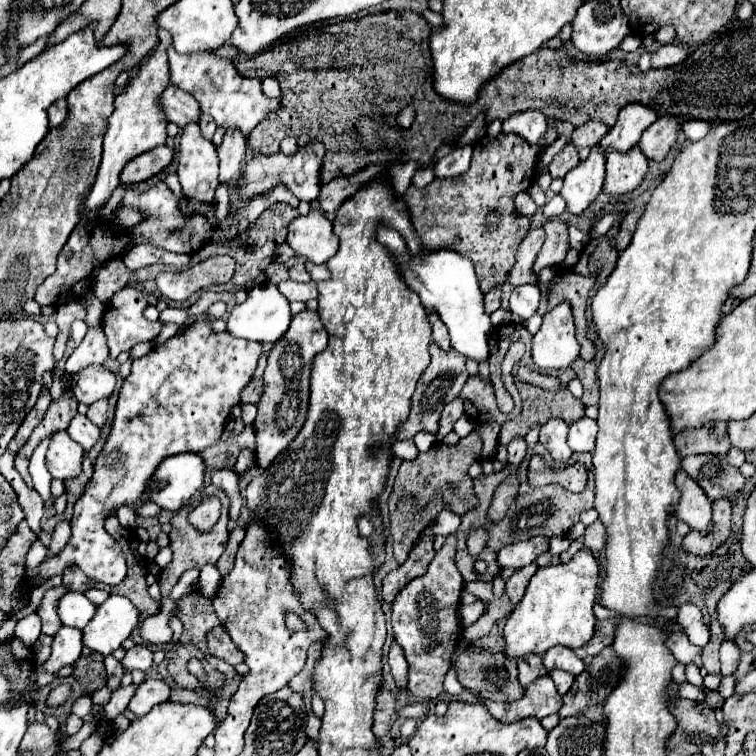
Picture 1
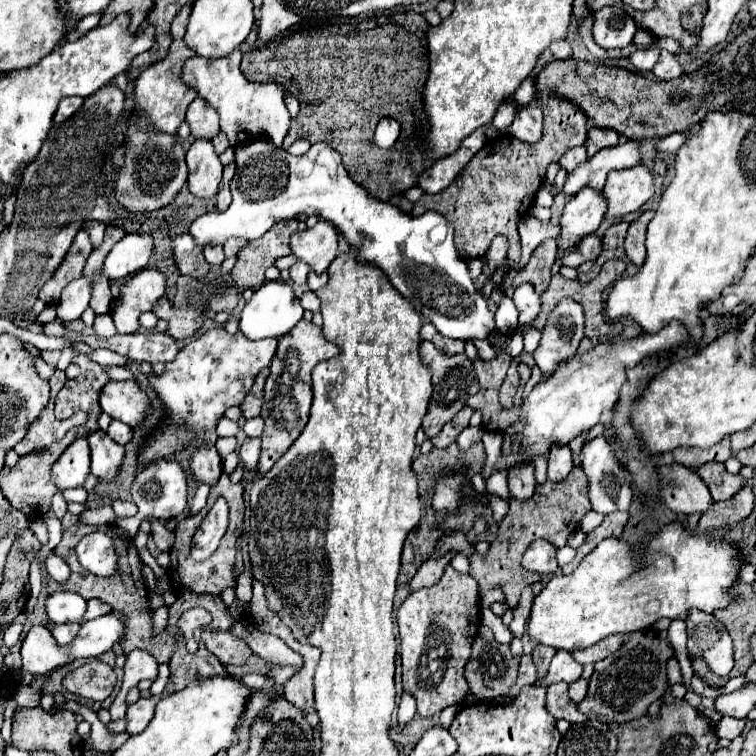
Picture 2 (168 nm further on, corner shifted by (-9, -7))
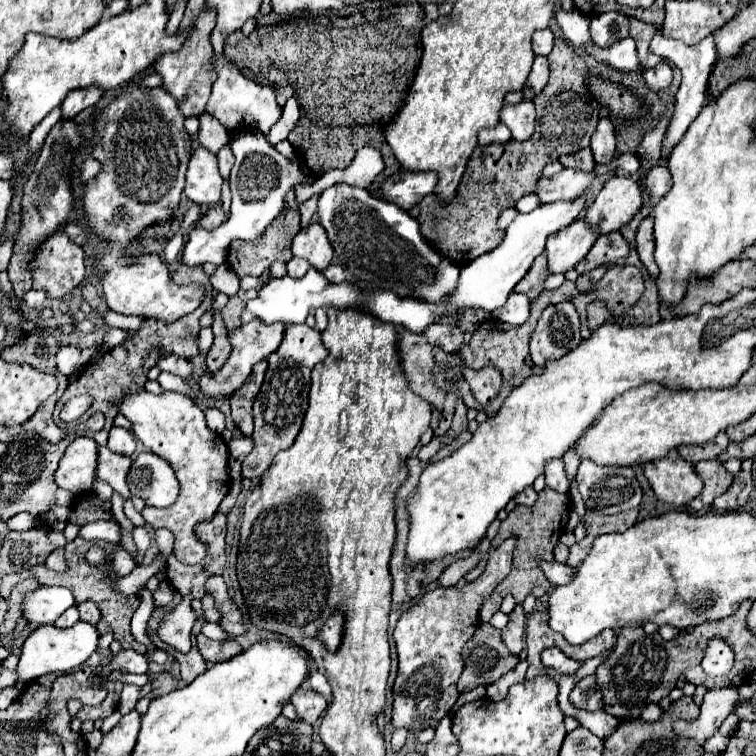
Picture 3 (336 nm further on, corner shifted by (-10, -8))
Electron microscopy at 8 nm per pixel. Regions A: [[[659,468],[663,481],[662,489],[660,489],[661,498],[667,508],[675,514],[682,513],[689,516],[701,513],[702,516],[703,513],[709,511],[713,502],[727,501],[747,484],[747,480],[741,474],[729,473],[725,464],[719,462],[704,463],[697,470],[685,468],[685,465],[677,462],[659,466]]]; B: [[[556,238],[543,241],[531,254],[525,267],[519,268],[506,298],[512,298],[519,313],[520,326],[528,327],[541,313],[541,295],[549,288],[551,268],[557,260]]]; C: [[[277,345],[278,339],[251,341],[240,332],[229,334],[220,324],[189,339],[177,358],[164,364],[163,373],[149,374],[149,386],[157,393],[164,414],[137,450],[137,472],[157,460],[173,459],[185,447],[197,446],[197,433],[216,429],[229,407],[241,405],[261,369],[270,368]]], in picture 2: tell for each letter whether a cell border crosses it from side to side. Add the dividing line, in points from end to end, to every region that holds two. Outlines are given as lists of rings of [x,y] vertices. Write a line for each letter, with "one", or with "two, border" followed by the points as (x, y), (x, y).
A: two, border (696, 470), (696, 473), (708, 488), (710, 496), (714, 501)
B: two, border (540, 295), (530, 283), (522, 282), (513, 290), (512, 297)
C: one

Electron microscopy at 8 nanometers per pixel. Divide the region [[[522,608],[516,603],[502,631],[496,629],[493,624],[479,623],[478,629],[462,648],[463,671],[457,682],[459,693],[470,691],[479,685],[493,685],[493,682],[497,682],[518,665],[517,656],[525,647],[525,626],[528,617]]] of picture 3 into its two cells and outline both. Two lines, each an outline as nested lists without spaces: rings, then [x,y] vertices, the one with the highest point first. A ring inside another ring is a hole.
[[[516,603],[514,610],[508,615],[508,623],[501,631],[501,640],[514,657],[517,657],[525,647],[525,626],[527,614],[523,607]]]
[[[479,623],[478,629],[462,648],[463,671],[457,682],[459,693],[479,685],[493,685],[518,665],[518,657],[501,640],[501,631],[493,624]]]

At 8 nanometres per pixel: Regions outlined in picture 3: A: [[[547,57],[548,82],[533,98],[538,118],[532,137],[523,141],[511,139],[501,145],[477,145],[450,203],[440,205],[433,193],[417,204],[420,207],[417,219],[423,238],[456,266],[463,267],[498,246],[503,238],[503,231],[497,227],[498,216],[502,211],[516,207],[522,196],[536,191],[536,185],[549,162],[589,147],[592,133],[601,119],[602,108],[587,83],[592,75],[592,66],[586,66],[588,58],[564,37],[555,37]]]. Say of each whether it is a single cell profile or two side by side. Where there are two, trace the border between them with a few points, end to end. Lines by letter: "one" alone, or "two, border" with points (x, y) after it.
A: one

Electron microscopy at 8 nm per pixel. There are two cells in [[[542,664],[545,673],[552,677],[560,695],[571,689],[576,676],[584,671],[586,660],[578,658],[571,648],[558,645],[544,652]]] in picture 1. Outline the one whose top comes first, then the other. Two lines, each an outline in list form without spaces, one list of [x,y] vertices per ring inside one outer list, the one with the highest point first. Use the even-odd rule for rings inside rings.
[[[562,645],[553,646],[552,649],[544,652],[541,657],[547,674],[552,673],[553,670],[561,670],[576,677],[584,671],[586,663],[586,660],[576,656],[575,651]]]
[[[553,670],[552,673],[549,673],[549,676],[552,677],[554,685],[556,685],[560,695],[568,693],[575,679],[575,676],[569,672],[561,670]]]

